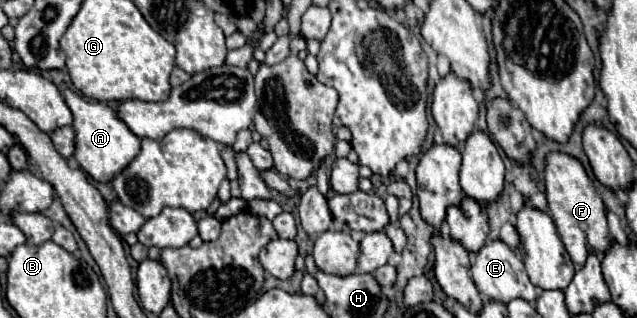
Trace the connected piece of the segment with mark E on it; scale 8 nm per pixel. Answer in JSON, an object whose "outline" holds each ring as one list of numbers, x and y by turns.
{"outline":[[488,240,476,254,474,254,474,262,470,264,470,276,476,284,476,288,492,300,500,300,500,302,510,302,512,298,524,298,528,302,534,302,540,296,538,286,534,286,524,270,524,262,520,260,520,256,502,240]]}

